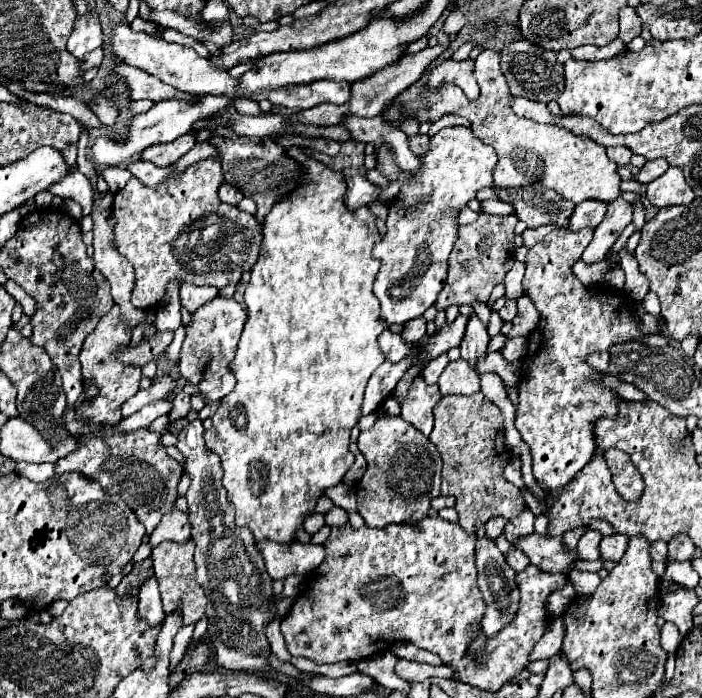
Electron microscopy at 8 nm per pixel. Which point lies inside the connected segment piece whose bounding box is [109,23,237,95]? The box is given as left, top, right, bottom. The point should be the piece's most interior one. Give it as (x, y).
(176, 65)

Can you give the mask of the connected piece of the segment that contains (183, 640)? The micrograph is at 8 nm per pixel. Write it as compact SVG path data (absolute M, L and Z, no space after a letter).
M183 625L183 627L177 631L177 637L175 637L175 641L173 641L173 651L171 651L171 671L173 671L173 667L181 661L187 645L189 645L189 641L191 641L193 629L195 629L195 625Z

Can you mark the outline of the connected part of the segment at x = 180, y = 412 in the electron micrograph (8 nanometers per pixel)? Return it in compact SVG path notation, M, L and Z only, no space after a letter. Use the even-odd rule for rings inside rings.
M175 389L173 391L173 409L171 409L171 413L169 413L169 419L171 421L179 421L179 419L183 419L185 415L187 415L187 411L191 409L189 407L189 395L183 391L183 389Z

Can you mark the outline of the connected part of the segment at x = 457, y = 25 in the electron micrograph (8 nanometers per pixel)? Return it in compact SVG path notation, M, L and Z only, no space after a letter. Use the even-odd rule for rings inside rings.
M453 9L451 13L449 13L449 17L445 19L445 23L443 23L443 27L441 27L441 31L443 33L447 33L447 35L457 35L459 31L461 31L461 27L465 25L465 17L463 17L463 13L459 11L459 9Z

